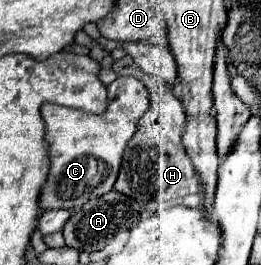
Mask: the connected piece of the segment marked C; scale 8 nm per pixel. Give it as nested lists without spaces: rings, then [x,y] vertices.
[[[117,77],[111,85],[107,85],[107,93],[109,107],[103,115],[89,115],[61,105],[41,107],[51,151],[51,171],[39,199],[43,211],[79,209],[89,199],[101,197],[113,189],[123,163],[123,151],[135,135],[135,125],[145,111],[145,103],[149,103],[149,93],[135,77]]]

